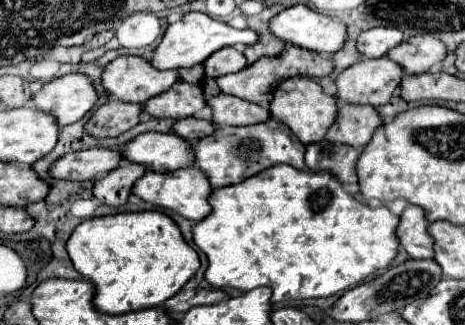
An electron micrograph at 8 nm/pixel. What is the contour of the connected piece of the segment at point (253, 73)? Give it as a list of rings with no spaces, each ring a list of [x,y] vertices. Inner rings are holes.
[[[290,46],[284,54],[280,54],[276,58],[260,58],[258,62],[246,66],[242,72],[234,72],[234,74],[216,78],[216,84],[218,84],[220,92],[224,92],[224,94],[230,94],[230,96],[236,96],[236,98],[244,98],[244,100],[256,102],[256,104],[266,108],[268,102],[272,100],[272,92],[274,92],[276,84],[284,82],[286,78],[292,78],[292,76],[318,78],[318,76],[328,76],[332,70],[334,70],[334,64],[332,64],[330,56]]]

